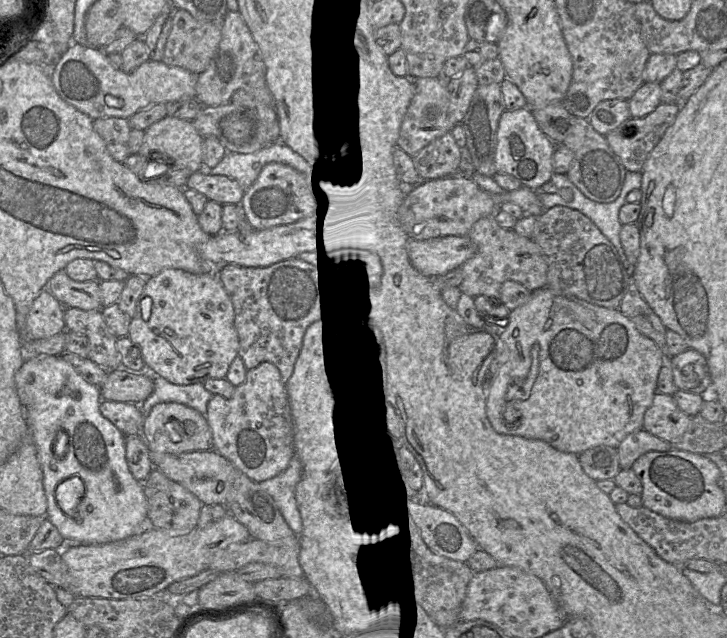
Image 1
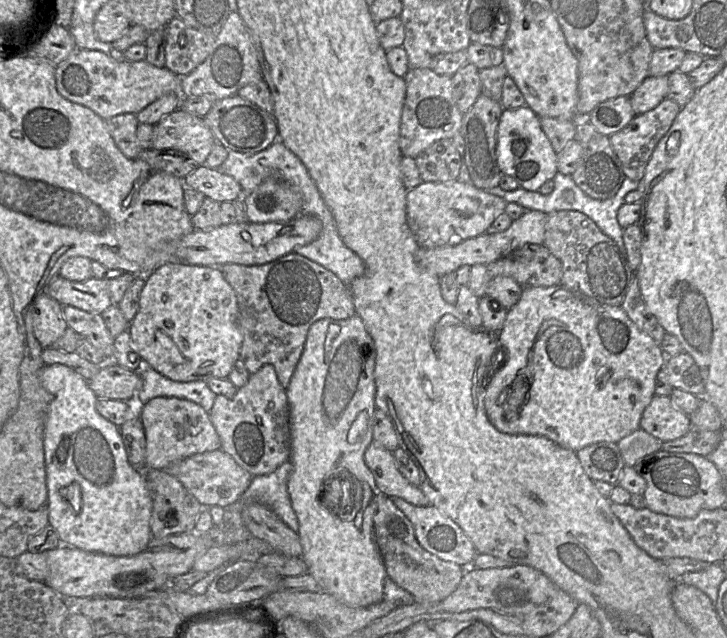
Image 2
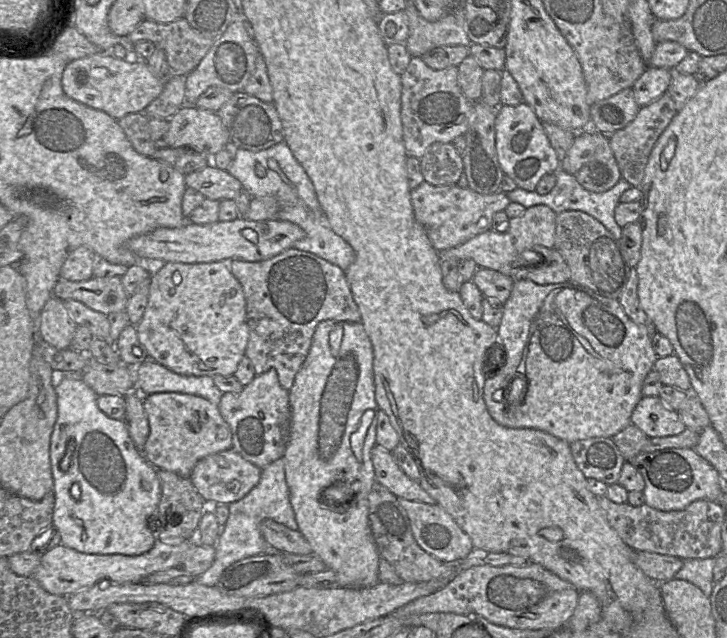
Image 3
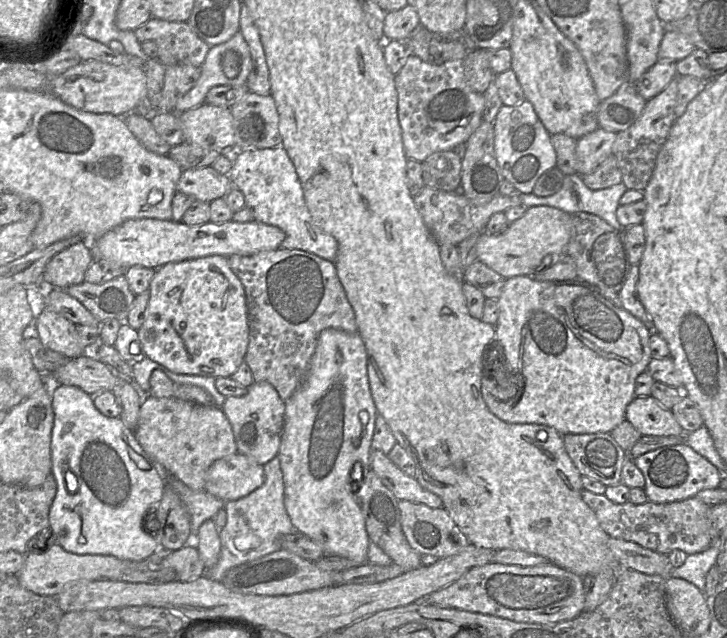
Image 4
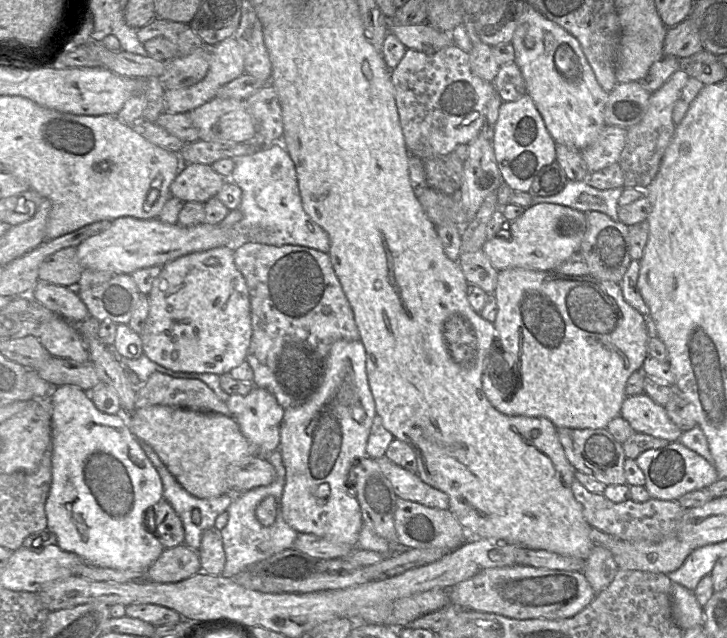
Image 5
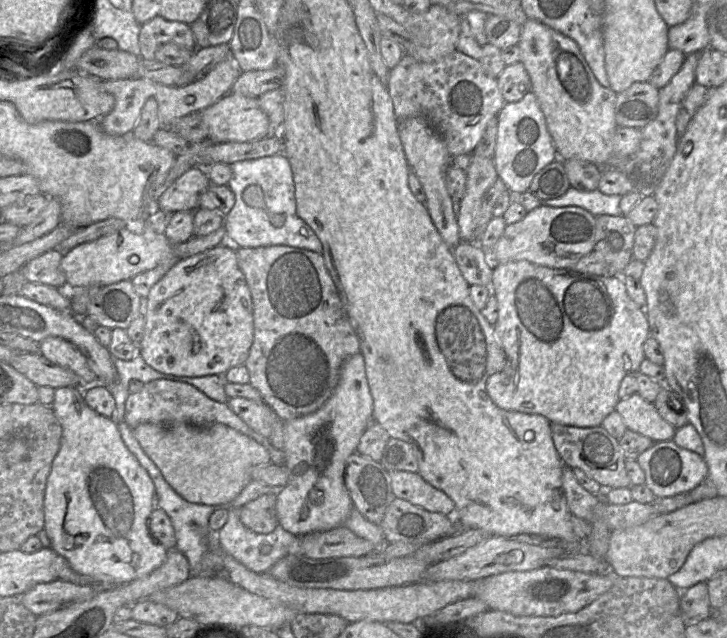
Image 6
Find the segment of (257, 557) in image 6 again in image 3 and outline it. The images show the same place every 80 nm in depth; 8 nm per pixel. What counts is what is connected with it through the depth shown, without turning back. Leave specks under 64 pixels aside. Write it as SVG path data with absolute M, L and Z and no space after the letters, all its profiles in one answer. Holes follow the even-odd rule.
M283 458L263 468L258 484L242 499L229 504L228 509L227 522L222 527L215 545L214 562L206 572L195 579L199 584L209 587L216 586L221 574L233 563L271 551L260 531L260 524L264 519L272 519L291 530L298 530L295 513L290 503Z

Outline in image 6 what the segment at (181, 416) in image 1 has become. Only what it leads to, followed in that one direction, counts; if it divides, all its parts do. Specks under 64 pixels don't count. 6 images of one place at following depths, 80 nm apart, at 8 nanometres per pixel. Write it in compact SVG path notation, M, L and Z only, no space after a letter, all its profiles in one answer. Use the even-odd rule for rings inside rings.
M142 423L132 431L167 483L186 501L196 504L228 507L251 481L251 469L271 463L263 445L224 424L195 427L182 423L165 427Z

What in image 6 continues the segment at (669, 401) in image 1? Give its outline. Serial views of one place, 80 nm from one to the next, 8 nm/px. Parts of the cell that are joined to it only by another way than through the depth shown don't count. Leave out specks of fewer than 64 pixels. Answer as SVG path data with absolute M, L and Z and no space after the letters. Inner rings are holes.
M639 394L621 398L615 410L621 415L627 428L654 442L672 440L676 429L664 420L653 403Z

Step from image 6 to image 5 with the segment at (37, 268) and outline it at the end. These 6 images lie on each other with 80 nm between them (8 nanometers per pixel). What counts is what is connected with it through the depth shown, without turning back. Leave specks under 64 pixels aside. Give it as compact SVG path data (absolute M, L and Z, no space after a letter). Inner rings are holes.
M68 247L48 256L41 263L38 279L43 283L75 288L83 270L76 247Z

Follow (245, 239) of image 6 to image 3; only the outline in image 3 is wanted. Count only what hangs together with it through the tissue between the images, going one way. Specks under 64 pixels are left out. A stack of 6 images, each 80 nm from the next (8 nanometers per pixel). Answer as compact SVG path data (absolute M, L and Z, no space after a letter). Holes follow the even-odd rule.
M284 141L266 150L257 152L234 149L233 160L227 171L241 183L243 192L247 193L250 197L274 197L279 204L276 220L291 222L298 225L304 231L304 237L294 242L292 248L315 254L327 262L338 266L344 272L354 262L354 250L332 230L317 200L311 180ZM270 159L277 162L279 169L287 177L287 180L284 181L278 172L269 167L268 162ZM258 164L265 168L265 177L259 177L256 174L256 166Z

